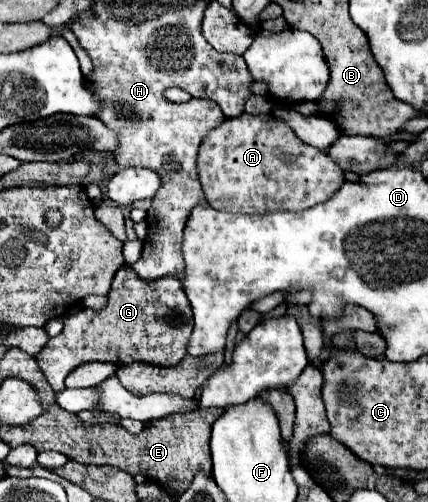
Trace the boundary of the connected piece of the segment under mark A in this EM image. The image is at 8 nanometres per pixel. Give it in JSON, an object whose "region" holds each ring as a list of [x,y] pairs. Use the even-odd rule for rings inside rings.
{"region":[[[246,112],[238,118],[226,118],[222,124],[218,124],[218,128],[212,128],[204,136],[198,150],[197,171],[210,206],[214,206],[216,210],[242,214],[266,214],[276,210],[300,212],[326,202],[344,182],[342,168],[336,166],[336,162],[328,154],[316,152],[302,140],[298,140],[284,120],[272,114],[252,116]]]}

